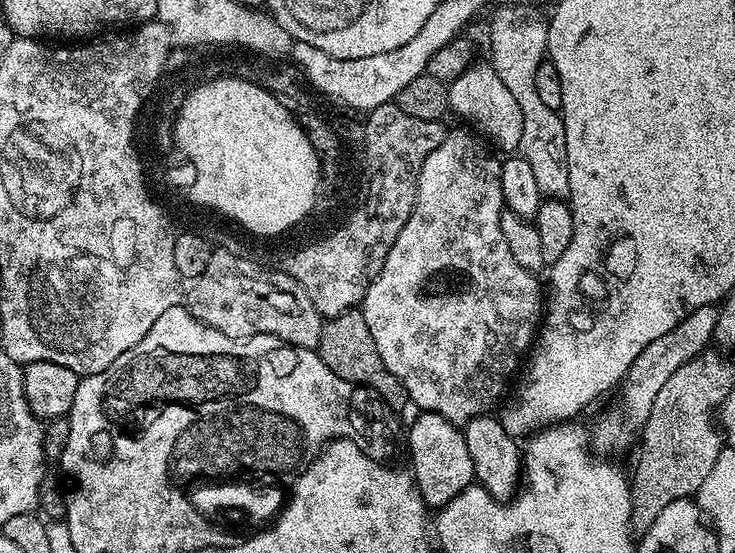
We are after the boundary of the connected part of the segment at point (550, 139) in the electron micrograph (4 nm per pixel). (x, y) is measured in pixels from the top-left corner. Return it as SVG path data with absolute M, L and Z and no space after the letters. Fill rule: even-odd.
M500 8L492 16L492 25L488 28L488 40L492 43L492 57L490 63L492 68L502 78L506 90L514 94L518 102L518 110L522 110L522 142L518 149L519 155L530 162L534 179L538 182L538 190L541 197L544 198L564 198L568 195L570 178L568 177L568 163L566 162L566 134L564 133L563 119L555 108L545 106L542 103L541 96L538 95L538 89L534 86L534 73L538 66L546 58L548 51L548 25L538 13L532 13L528 8Z

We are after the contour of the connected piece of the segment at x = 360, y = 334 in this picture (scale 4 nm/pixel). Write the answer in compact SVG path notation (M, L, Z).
M353 310L331 317L322 330L318 351L322 362L326 362L326 366L330 366L330 370L338 374L338 378L351 384L361 384L371 392L378 393L388 408L401 410L400 408L409 407L406 386L402 386L402 382L398 382L398 378L390 374L390 366L382 362L382 354L378 354L378 345L370 335L370 326L366 326L363 311Z

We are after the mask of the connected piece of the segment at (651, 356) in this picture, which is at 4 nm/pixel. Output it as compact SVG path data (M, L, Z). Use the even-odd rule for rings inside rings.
M710 304L702 306L691 312L685 320L678 322L678 326L670 330L670 334L654 338L654 342L650 342L650 346L646 346L646 350L642 350L642 354L634 358L618 388L620 412L606 413L597 422L596 429L591 429L590 444L597 453L612 454L608 452L624 452L631 444L633 447L634 437L643 429L646 418L650 418L650 406L654 406L654 397L658 395L658 390L662 390L662 386L670 378L670 374L678 370L678 366L690 362L713 343L719 317L719 307Z

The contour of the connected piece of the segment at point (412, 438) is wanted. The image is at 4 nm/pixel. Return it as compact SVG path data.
M420 412L412 425L407 425L408 456L412 459L410 471L416 479L418 490L429 509L443 508L450 498L462 494L475 481L474 462L470 462L470 450L466 450L466 438L461 425L442 418L442 414Z

